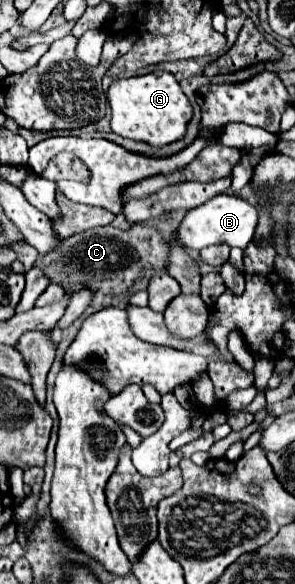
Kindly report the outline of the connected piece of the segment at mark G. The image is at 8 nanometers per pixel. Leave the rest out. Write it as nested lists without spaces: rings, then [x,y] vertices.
[[[153,71],[147,75],[115,79],[107,89],[107,97],[111,105],[111,129],[117,135],[135,141],[147,141],[155,147],[181,139],[193,115],[189,99],[169,71]]]

